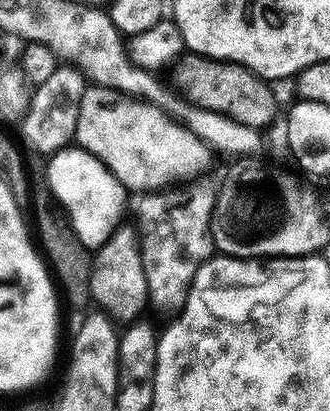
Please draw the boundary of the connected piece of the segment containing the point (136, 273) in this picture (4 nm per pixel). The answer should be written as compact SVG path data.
M118 228L107 243L96 250L93 257L93 270L89 276L89 295L100 312L108 315L114 322L132 323L142 316L149 305L149 288L143 275L143 263L136 232Z

